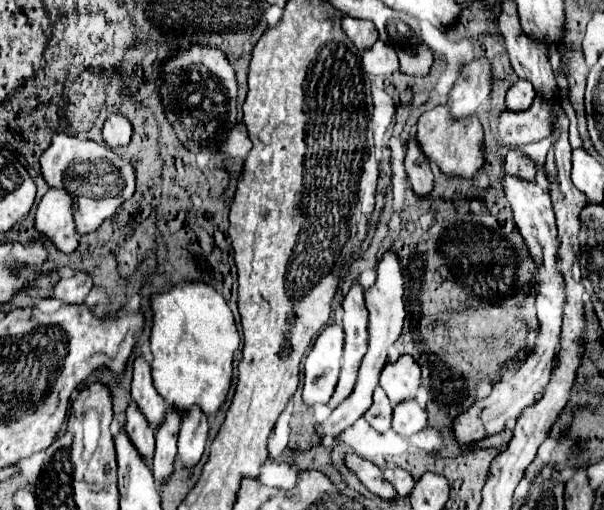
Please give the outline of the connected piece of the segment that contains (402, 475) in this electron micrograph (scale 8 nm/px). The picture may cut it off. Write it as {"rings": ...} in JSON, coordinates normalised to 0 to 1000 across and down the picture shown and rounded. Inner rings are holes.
{"rings":[[[654,918],[654,922],[637,922],[637,937],[644,937],[644,945],[674,945],[674,965],[680,965],[684,957],[684,937],[674,922],[667,918]]]}

